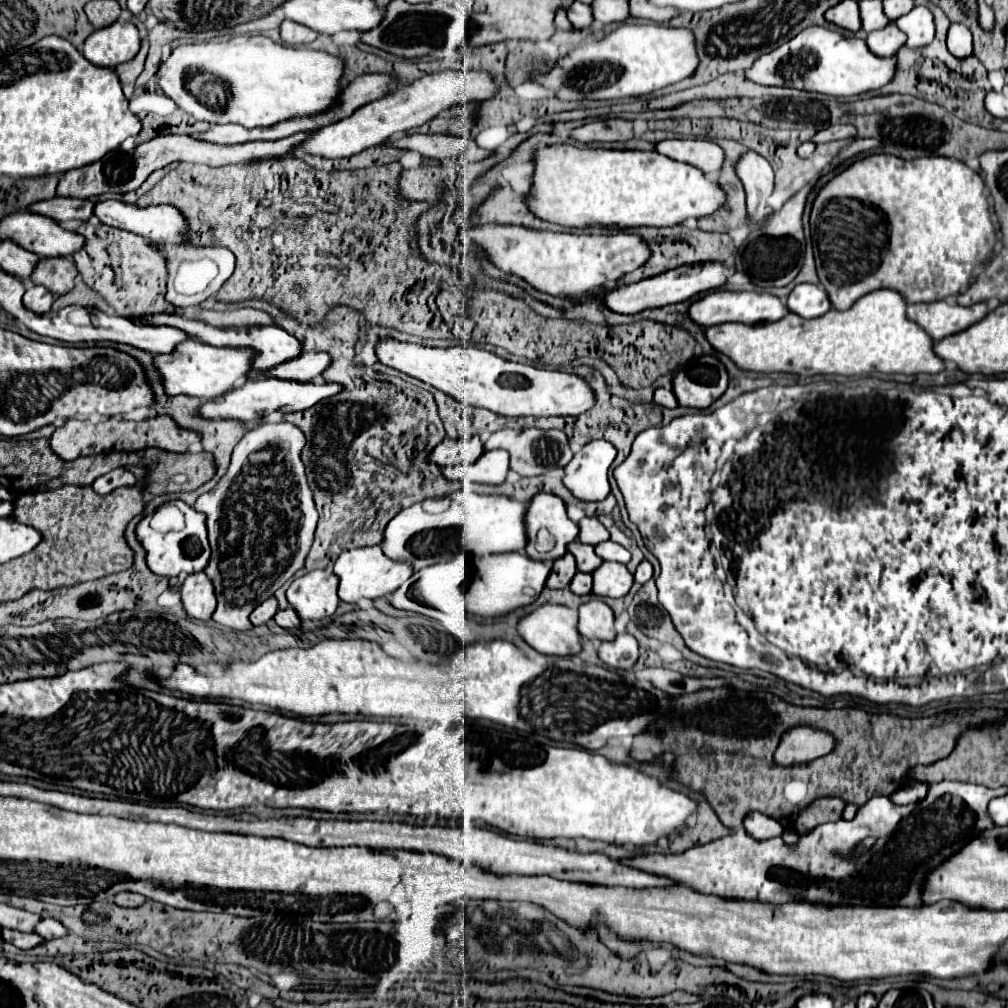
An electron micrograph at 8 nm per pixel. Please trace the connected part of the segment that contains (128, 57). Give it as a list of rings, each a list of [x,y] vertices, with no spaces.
[[[115,22],[111,28],[95,30],[83,48],[83,56],[103,68],[115,68],[119,64],[131,62],[141,48],[139,32],[131,22]]]

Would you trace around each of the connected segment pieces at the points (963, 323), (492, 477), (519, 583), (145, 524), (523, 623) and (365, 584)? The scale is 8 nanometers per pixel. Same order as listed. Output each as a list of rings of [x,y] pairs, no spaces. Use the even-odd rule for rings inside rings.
[[[939,300],[939,302],[911,304],[907,308],[907,318],[923,326],[923,330],[933,340],[941,340],[945,336],[965,330],[969,324],[979,322],[987,312],[989,312],[987,304],[959,306],[951,300]]]
[[[505,450],[483,452],[477,462],[469,466],[449,466],[441,470],[447,480],[457,482],[475,482],[475,484],[501,484],[509,472],[509,454]]]
[[[519,552],[481,556],[475,560],[475,576],[467,588],[467,612],[481,618],[495,618],[533,604],[545,586],[549,570],[549,564],[531,560]]]
[[[181,502],[181,510],[185,514],[185,528],[179,532],[157,532],[149,526],[151,522],[151,514],[147,514],[135,528],[137,540],[141,542],[141,546],[145,548],[145,560],[151,572],[159,574],[159,576],[179,576],[181,572],[185,574],[195,574],[199,570],[203,570],[209,562],[209,542],[207,542],[207,528],[205,528],[205,516],[201,512],[197,512],[195,508],[187,506]]]
[[[545,604],[521,618],[517,630],[523,640],[541,654],[571,656],[581,652],[577,620],[577,610]]]
[[[371,546],[371,548],[357,548],[357,550],[343,552],[335,562],[335,574],[339,578],[339,598],[343,602],[355,604],[361,598],[375,600],[395,592],[407,578],[411,578],[413,570],[409,564],[387,558],[381,546]]]

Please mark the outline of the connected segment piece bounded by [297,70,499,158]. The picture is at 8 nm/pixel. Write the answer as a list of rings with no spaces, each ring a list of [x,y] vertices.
[[[443,70],[421,76],[413,84],[401,88],[401,92],[393,92],[383,100],[375,100],[373,104],[365,104],[353,116],[339,120],[337,124],[325,126],[315,130],[301,146],[305,154],[319,154],[323,158],[349,158],[359,154],[371,146],[383,144],[383,140],[391,138],[393,134],[407,132],[411,128],[419,128],[421,124],[433,120],[443,110],[455,104],[473,104],[493,98],[499,92],[499,84],[495,78],[485,70]]]

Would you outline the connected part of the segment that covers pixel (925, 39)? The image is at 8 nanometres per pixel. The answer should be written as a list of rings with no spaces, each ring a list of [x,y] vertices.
[[[915,6],[909,14],[895,20],[895,24],[907,34],[907,46],[919,48],[933,40],[935,36],[935,24],[933,14],[925,6]]]

